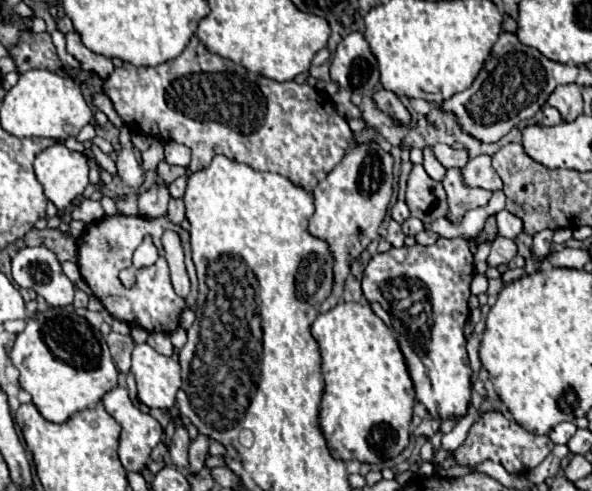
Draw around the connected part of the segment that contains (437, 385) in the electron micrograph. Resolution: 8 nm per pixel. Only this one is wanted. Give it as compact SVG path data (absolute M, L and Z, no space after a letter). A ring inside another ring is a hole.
M439 238L433 246L413 246L413 248L391 248L385 254L375 254L363 272L363 296L369 302L379 302L391 316L393 328L397 332L397 342L407 360L411 380L415 384L417 402L425 404L425 408L439 418L461 418L467 412L471 400L471 368L465 350L463 326L469 318L467 300L471 296L469 284L473 280L473 254L469 252L469 244L465 238Z

